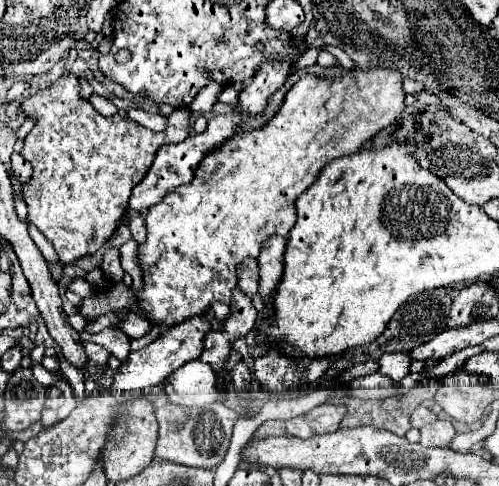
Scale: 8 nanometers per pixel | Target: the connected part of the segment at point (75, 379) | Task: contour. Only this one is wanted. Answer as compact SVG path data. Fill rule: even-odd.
M63 359L60 360L60 371L66 377L73 389L75 397L83 398L85 396L85 378L82 371L78 370L70 363Z

